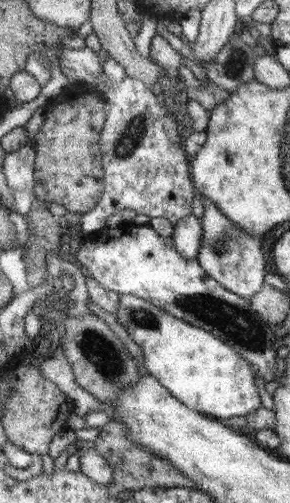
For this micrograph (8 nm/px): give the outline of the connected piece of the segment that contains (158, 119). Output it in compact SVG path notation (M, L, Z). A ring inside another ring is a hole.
M59 45L58 56L62 72L70 83L83 81L103 90L103 99L107 103L107 121L100 135L103 194L98 206L80 217L82 235L89 237L104 230L105 219L121 214L125 209L151 218L163 217L173 226L191 215L189 207L195 197L195 187L191 183L189 161L181 147L179 131L175 131L177 121L162 103L163 93L159 88L128 76L118 83L108 81L102 71L102 59L91 47L69 49Z

